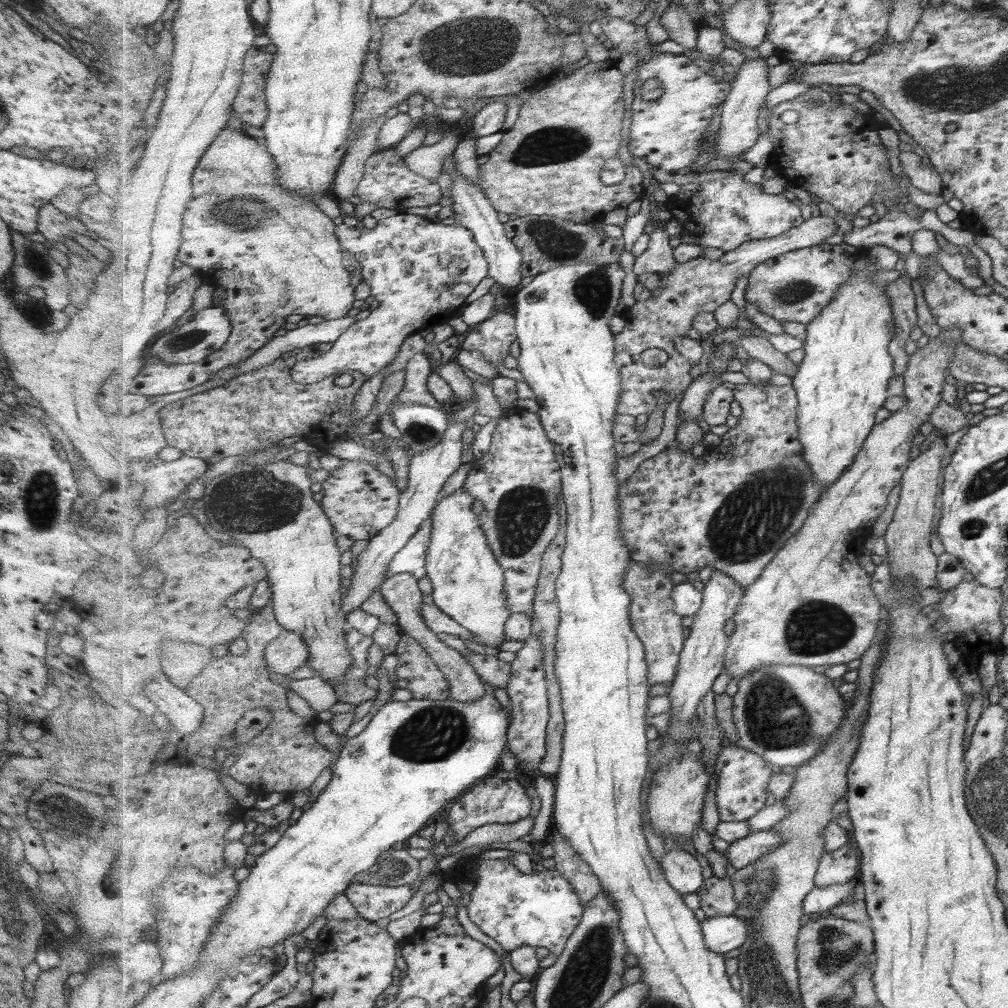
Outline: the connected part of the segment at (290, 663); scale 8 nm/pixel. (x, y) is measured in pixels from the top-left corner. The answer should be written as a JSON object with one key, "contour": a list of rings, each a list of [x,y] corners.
{"contour":[[[284,629],[281,636],[275,638],[273,642],[267,645],[264,659],[266,660],[266,664],[268,664],[268,668],[267,666],[264,668],[270,670],[271,674],[276,674],[276,676],[280,674],[293,674],[295,670],[299,670],[301,666],[305,666],[309,656],[310,652],[307,641],[299,633]]]}

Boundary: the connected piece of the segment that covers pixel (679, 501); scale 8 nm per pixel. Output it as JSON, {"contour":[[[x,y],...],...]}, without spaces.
{"contour":[[[753,383],[738,384],[734,388],[735,400],[742,407],[742,415],[736,427],[729,429],[722,437],[722,443],[714,448],[710,448],[708,454],[695,458],[690,452],[685,452],[677,446],[667,447],[657,456],[648,458],[640,464],[640,469],[635,472],[626,482],[622,482],[620,487],[620,501],[622,502],[622,520],[620,529],[622,535],[630,548],[632,560],[639,563],[671,563],[671,569],[675,573],[687,575],[690,572],[698,572],[705,567],[712,568],[713,571],[723,571],[725,575],[731,576],[743,588],[751,587],[767,566],[774,560],[779,550],[809,518],[810,512],[820,499],[822,486],[815,480],[811,465],[806,461],[804,454],[804,444],[800,441],[798,425],[798,392],[793,383],[786,385],[765,385],[760,387]]]}

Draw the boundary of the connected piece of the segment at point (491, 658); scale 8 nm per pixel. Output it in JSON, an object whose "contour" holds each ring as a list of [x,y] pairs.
{"contour":[[[470,652],[466,658],[475,667],[482,680],[489,685],[507,689],[510,678],[512,678],[512,664],[499,660],[497,655],[477,654]]]}

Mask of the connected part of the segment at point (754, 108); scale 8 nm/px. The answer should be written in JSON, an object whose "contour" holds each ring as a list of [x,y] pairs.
{"contour":[[[761,56],[758,59],[746,60],[742,66],[738,66],[736,69],[736,76],[731,83],[731,93],[727,96],[721,111],[721,131],[716,136],[719,158],[725,160],[737,158],[739,154],[745,154],[749,148],[753,148],[757,144],[761,135],[759,122],[757,122],[759,114],[761,114],[761,106],[774,90],[773,86],[769,84],[769,70],[767,60]]]}

